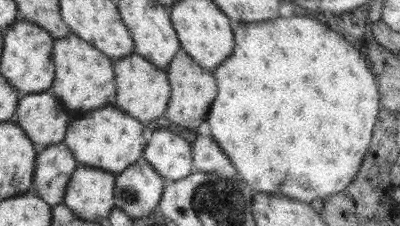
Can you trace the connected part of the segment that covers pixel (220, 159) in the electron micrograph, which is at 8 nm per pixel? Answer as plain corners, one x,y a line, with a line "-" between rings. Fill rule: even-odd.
203,122
196,133
196,140
193,142
195,171
225,178
239,177
237,168
213,137
210,124

